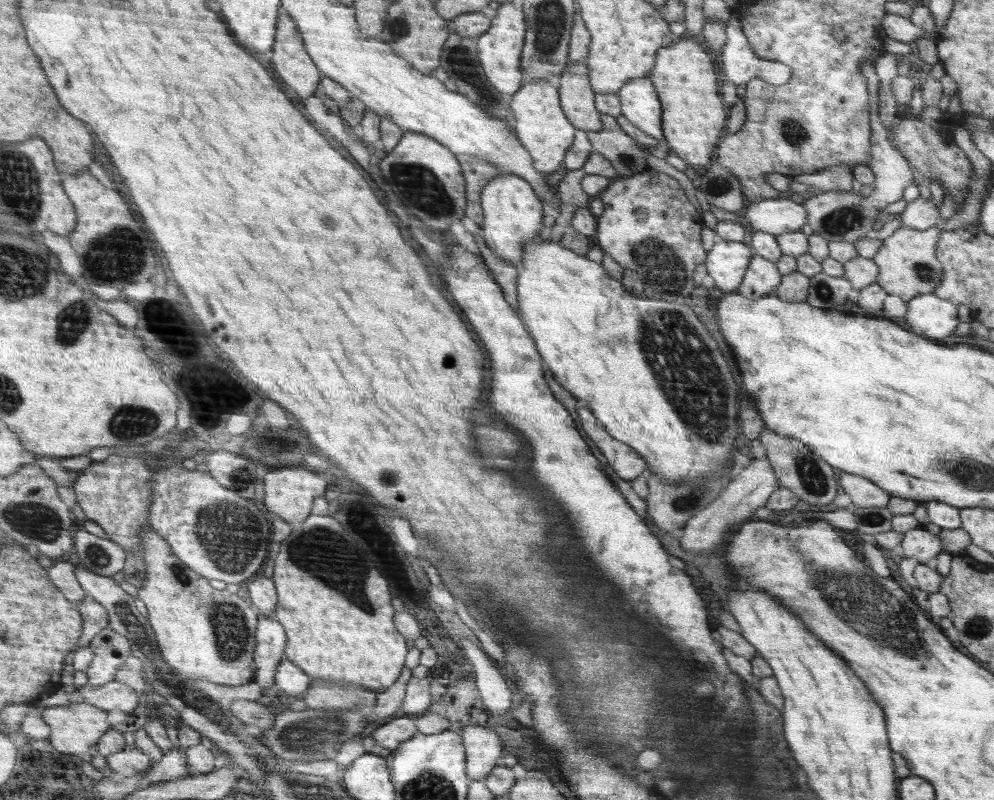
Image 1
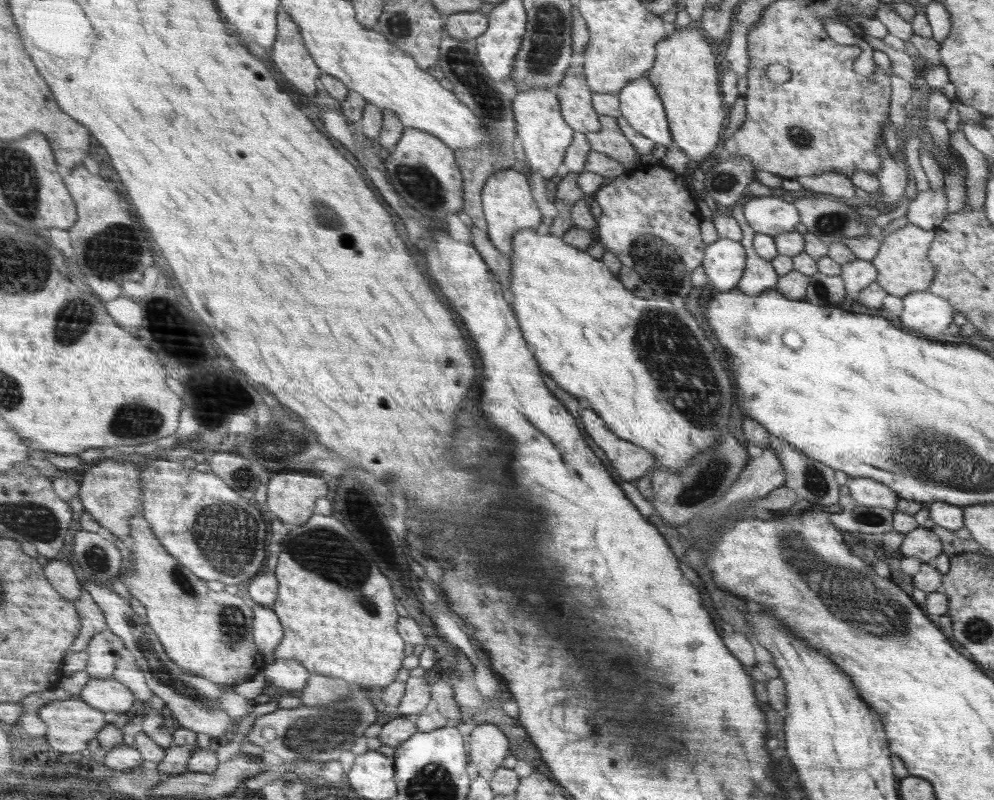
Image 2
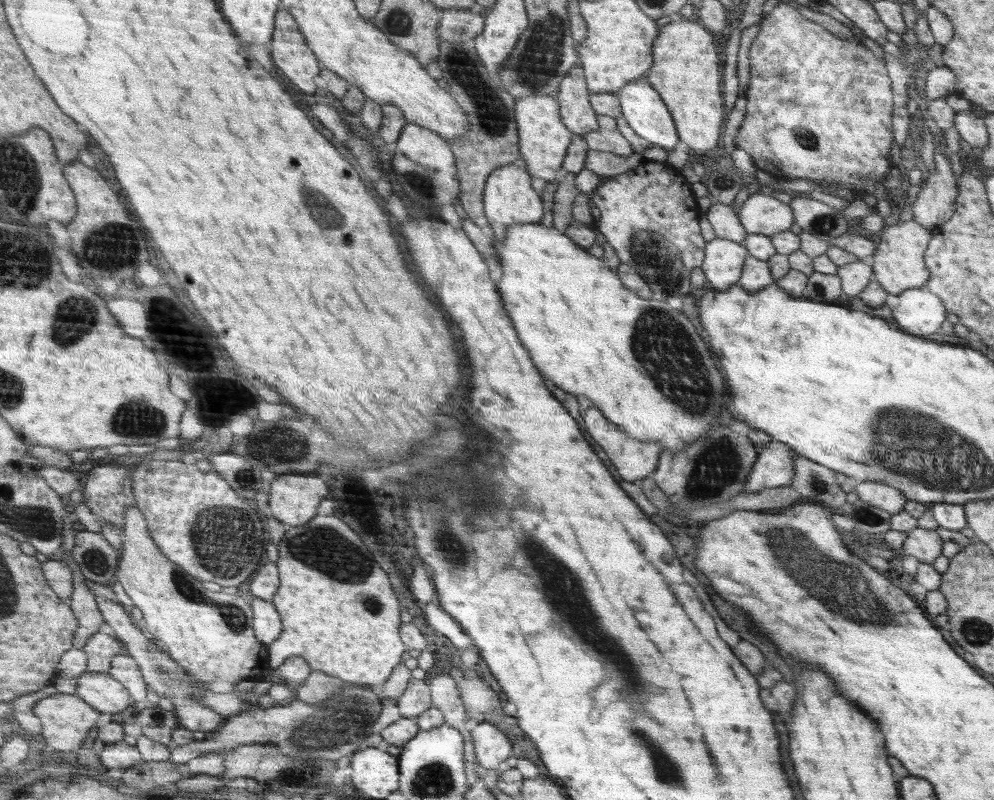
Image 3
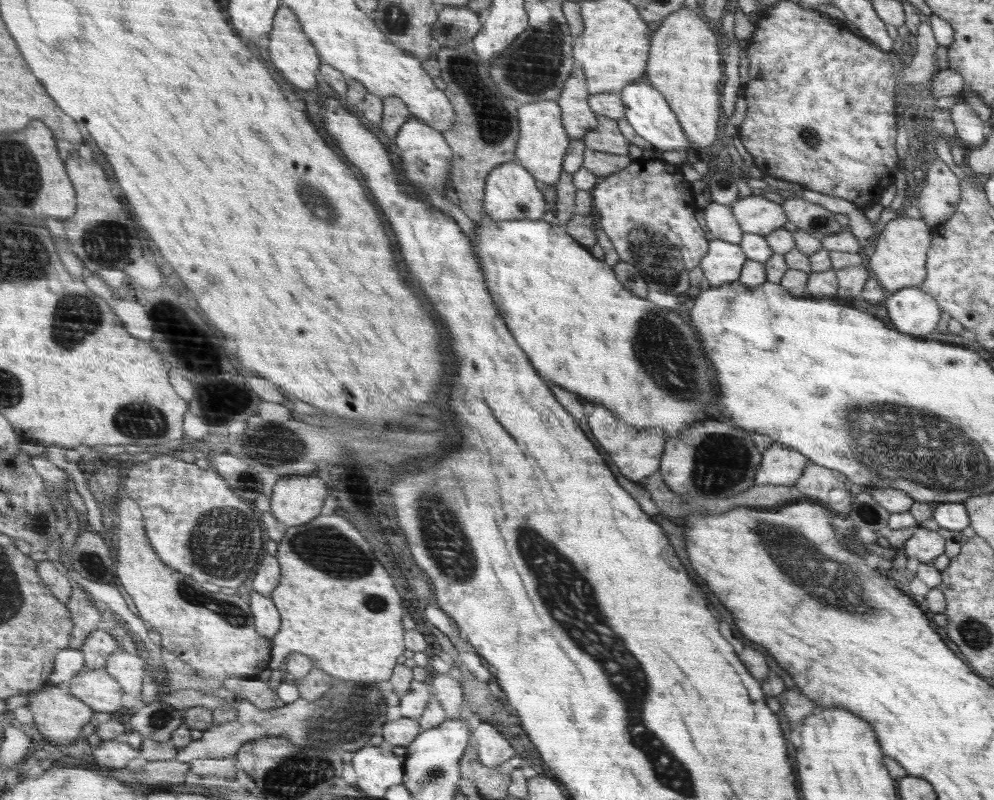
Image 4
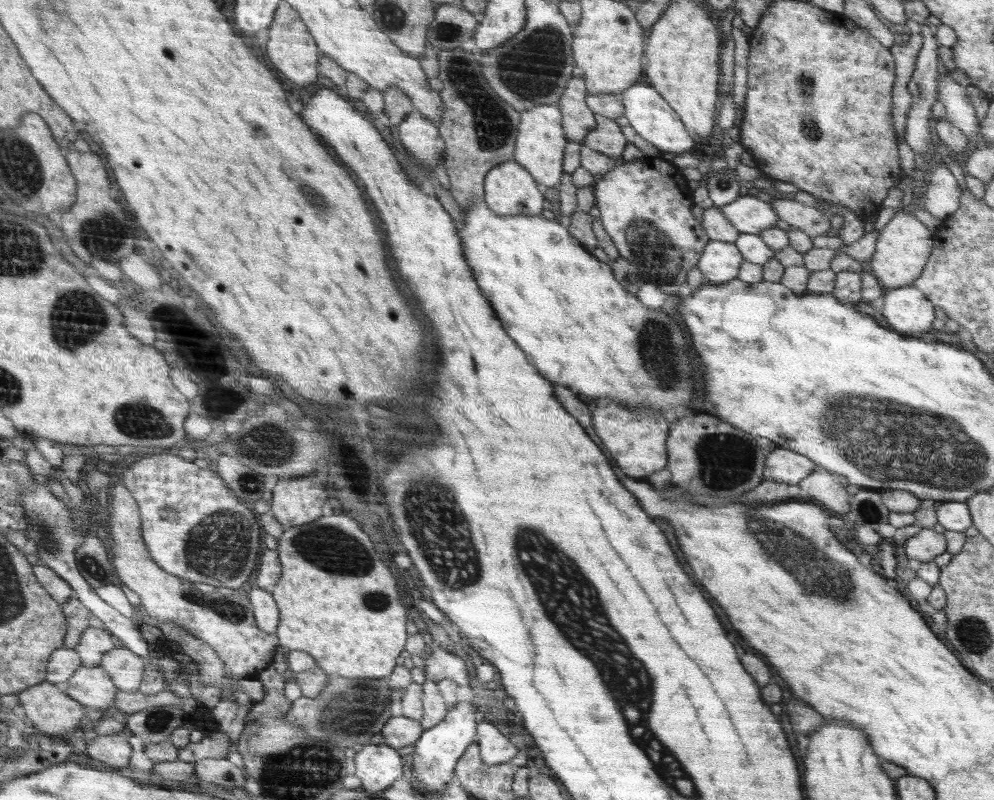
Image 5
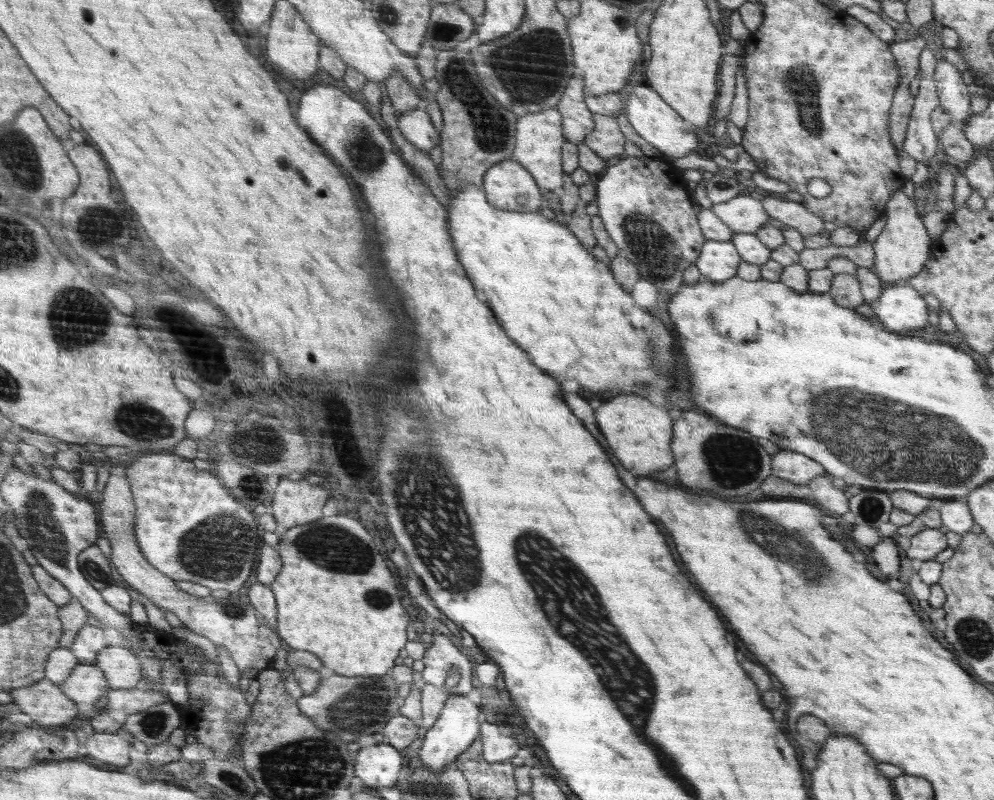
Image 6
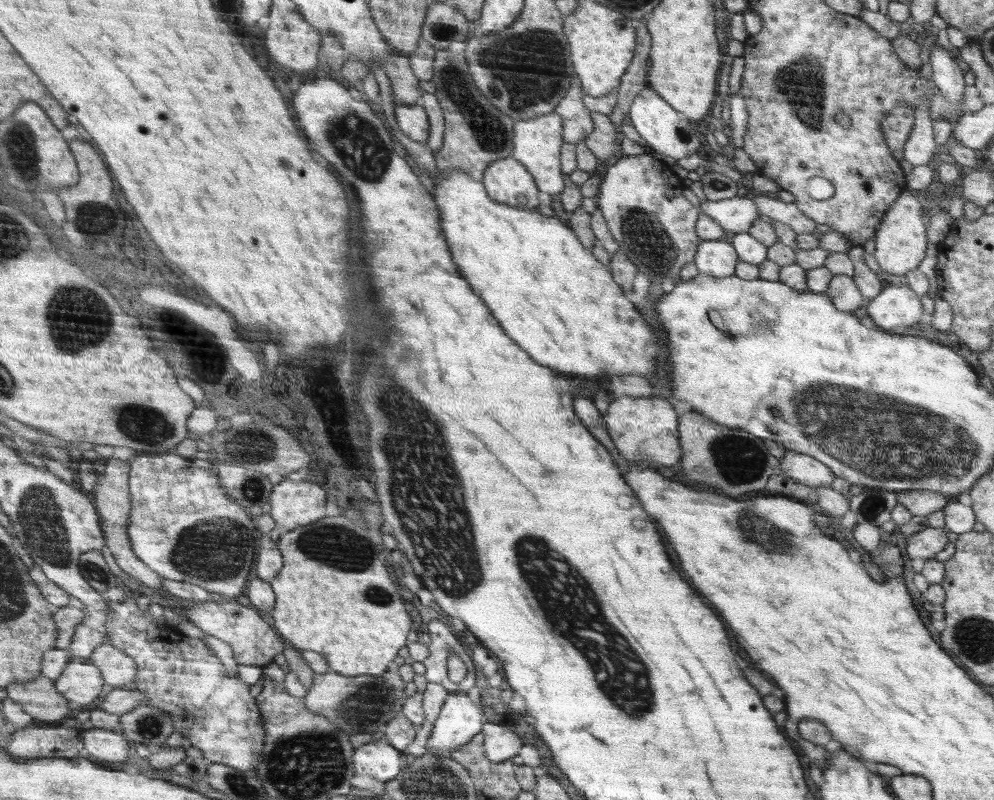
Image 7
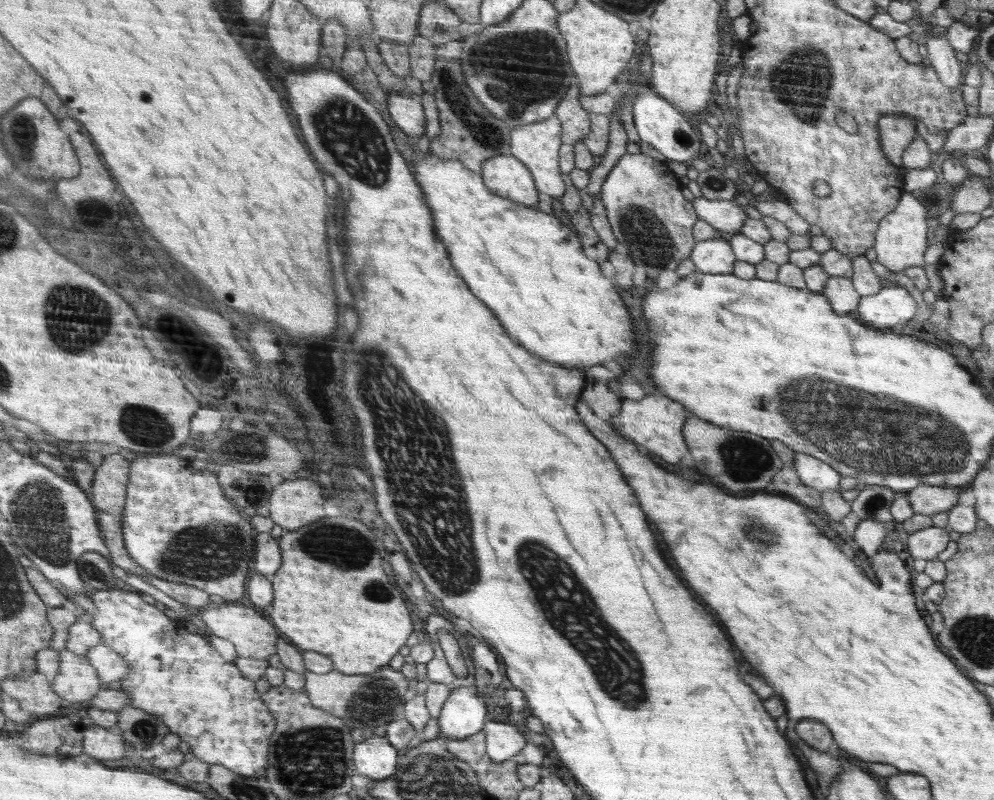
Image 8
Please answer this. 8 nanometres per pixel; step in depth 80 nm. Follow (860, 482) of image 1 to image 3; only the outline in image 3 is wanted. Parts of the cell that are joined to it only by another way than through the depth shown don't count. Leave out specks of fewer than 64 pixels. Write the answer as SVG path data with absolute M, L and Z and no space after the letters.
M861 482L855 486L860 499L883 508L891 515L904 510L908 499L897 487L888 486L880 482Z

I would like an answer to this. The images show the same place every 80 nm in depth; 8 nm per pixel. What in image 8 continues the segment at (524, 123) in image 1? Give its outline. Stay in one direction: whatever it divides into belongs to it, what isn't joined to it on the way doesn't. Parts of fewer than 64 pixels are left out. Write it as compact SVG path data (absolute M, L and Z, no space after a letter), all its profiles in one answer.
M556 114L534 124L512 128L512 155L532 171L538 191L552 198L562 198L565 195L564 175L560 169L560 148L564 145L561 139L563 132L564 128Z

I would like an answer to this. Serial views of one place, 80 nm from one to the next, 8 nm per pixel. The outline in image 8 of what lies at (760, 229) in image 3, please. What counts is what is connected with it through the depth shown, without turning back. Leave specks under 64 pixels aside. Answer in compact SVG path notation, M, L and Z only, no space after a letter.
M700 197L695 198L693 203L701 220L718 231L737 233L749 218L744 209L740 209L741 204L736 203L734 199L715 201Z

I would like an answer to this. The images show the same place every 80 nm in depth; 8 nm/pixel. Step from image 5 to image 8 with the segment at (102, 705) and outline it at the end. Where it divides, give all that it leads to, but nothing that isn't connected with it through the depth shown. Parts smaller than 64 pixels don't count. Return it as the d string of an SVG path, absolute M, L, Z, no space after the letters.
M70 649L61 651L62 672L53 679L53 689L61 694L67 704L92 700L106 686L103 684L98 668L86 655L79 655Z

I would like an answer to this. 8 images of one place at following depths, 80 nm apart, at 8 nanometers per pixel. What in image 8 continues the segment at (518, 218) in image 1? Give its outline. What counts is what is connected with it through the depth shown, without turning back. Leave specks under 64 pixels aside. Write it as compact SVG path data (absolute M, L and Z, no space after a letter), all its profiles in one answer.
M511 154L486 161L482 166L481 177L489 190L500 198L532 207L538 202L538 194L535 179L530 176L528 169Z

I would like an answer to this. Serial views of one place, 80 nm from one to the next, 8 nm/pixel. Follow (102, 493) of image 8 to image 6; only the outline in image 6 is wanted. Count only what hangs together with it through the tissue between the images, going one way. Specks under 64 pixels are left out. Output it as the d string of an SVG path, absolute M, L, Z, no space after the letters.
M128 460L111 467L111 476L101 496L101 522L103 535L111 541L113 549L112 563L123 576L123 583L136 589L150 598L156 608L170 612L192 630L192 633L210 639L216 646L223 646L230 652L236 666L241 672L256 670L260 672L272 667L274 656L284 647L284 640L278 638L271 628L260 624L256 618L256 610L246 604L238 604L229 598L212 598L194 596L178 587L178 582L168 574L164 574L157 566L146 558L137 537L137 501L126 469Z

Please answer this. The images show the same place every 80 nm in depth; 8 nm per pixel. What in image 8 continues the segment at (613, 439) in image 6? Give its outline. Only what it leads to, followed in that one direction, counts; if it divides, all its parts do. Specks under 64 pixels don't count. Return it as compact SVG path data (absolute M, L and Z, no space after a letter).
M646 396L642 400L624 400L620 406L620 414L614 416L614 428L635 445L644 448L650 454L660 456L665 462L676 464L686 462L689 447L685 442L684 426L688 420L682 404L668 400L666 396Z

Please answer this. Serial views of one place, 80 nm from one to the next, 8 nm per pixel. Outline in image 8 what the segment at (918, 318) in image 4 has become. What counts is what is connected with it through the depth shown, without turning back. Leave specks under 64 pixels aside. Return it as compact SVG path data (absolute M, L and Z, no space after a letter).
M885 284L876 294L863 296L855 310L867 325L874 328L892 328L906 324L916 314L916 302L906 287Z

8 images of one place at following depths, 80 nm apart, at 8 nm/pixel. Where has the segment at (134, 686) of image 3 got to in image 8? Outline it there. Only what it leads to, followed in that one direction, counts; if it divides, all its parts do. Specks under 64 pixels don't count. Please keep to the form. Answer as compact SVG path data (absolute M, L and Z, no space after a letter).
M105 642L90 649L87 657L98 668L105 686L110 682L118 682L125 679L127 674L132 672L130 663Z

